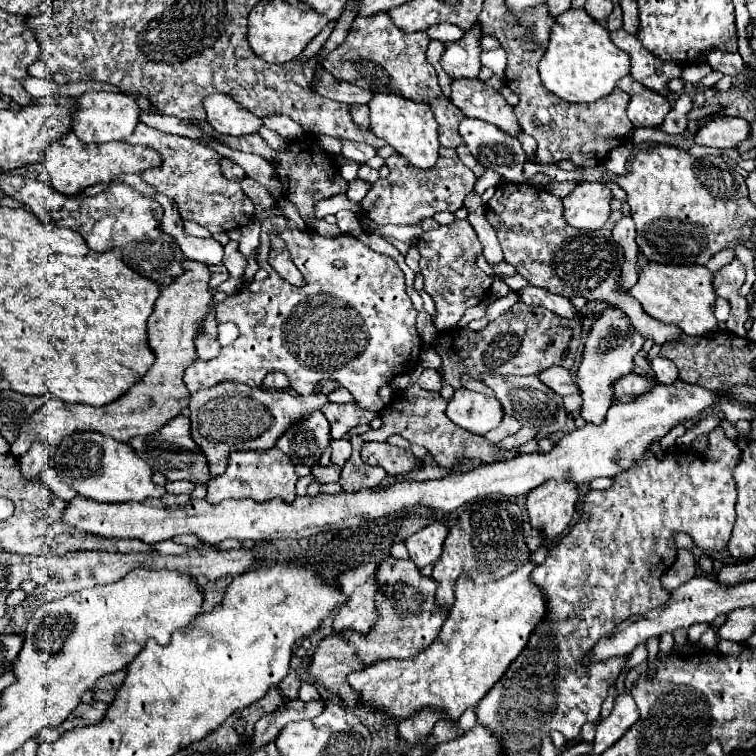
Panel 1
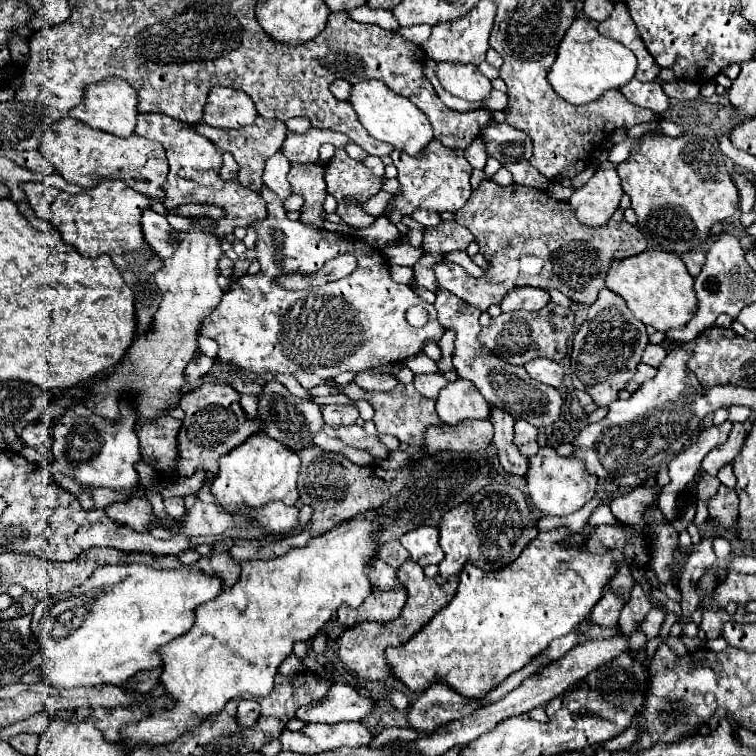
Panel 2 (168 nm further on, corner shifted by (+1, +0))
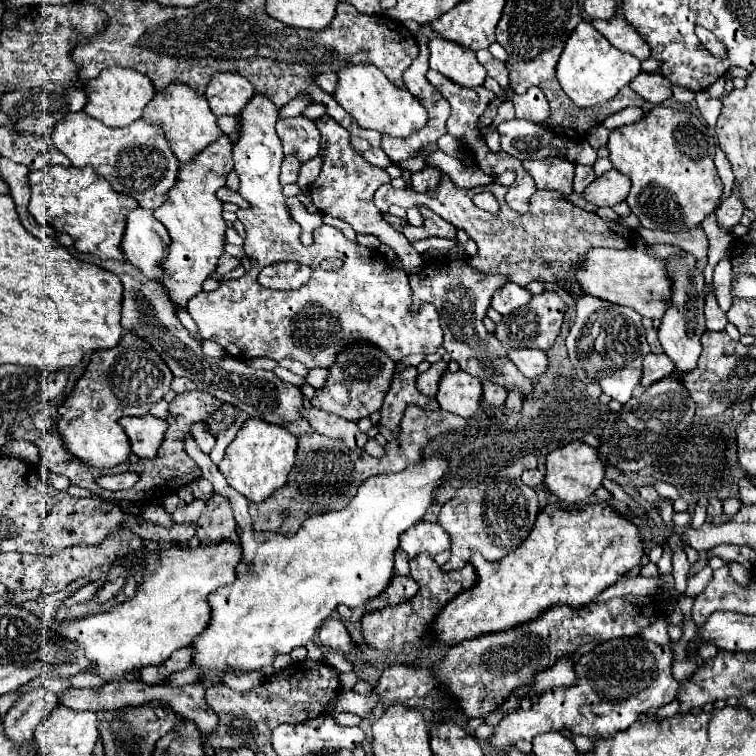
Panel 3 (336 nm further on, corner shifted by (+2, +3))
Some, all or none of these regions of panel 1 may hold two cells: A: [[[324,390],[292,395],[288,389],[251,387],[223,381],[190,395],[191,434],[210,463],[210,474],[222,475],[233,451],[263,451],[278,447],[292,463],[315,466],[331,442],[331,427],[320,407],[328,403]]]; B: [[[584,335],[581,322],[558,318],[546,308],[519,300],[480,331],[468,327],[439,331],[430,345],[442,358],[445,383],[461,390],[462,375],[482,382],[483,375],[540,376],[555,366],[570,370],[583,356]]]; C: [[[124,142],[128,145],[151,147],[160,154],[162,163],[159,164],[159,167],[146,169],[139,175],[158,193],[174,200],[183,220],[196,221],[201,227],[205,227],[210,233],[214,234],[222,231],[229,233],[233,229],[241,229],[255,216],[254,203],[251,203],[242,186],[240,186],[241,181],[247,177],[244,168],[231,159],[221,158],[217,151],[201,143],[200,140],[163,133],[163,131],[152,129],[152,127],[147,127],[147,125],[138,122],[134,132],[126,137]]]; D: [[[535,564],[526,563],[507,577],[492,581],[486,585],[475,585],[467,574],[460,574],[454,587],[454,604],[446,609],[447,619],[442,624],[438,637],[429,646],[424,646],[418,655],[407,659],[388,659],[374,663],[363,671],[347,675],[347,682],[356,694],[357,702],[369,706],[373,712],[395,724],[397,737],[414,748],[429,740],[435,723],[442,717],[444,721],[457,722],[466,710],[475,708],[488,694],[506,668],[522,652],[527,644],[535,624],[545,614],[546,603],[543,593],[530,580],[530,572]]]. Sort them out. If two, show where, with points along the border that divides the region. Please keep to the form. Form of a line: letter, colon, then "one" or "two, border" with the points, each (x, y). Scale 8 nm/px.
A: two, border (319, 410), (315, 410), (308, 417), (296, 422), (275, 443), (276, 445)
B: one
C: two, border (221, 158), (219, 161), (221, 172), (230, 180), (239, 183)
D: two, border (440, 716), (434, 709), (427, 708), (394, 723)

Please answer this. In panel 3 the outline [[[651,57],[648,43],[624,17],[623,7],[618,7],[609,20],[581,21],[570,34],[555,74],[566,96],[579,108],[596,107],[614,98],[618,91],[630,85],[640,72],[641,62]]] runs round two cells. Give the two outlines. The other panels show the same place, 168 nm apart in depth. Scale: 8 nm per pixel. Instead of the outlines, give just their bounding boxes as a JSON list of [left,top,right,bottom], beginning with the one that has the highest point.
[[591,7,651,63],[555,21,643,108]]

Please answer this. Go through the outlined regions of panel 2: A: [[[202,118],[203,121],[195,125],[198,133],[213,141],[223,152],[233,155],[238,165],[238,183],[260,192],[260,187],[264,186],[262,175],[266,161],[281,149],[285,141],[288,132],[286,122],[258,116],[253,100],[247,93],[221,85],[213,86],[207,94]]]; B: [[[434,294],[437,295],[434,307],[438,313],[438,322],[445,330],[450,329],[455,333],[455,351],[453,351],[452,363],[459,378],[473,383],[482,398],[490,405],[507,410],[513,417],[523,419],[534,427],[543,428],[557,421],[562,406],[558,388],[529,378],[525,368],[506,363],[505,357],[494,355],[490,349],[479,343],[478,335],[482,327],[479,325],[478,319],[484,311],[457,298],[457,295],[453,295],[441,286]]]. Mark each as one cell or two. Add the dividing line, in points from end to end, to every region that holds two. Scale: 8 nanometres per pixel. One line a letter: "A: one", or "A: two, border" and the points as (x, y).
A: two, border (258, 116), (247, 126), (232, 128), (210, 126), (202, 122)
B: one

